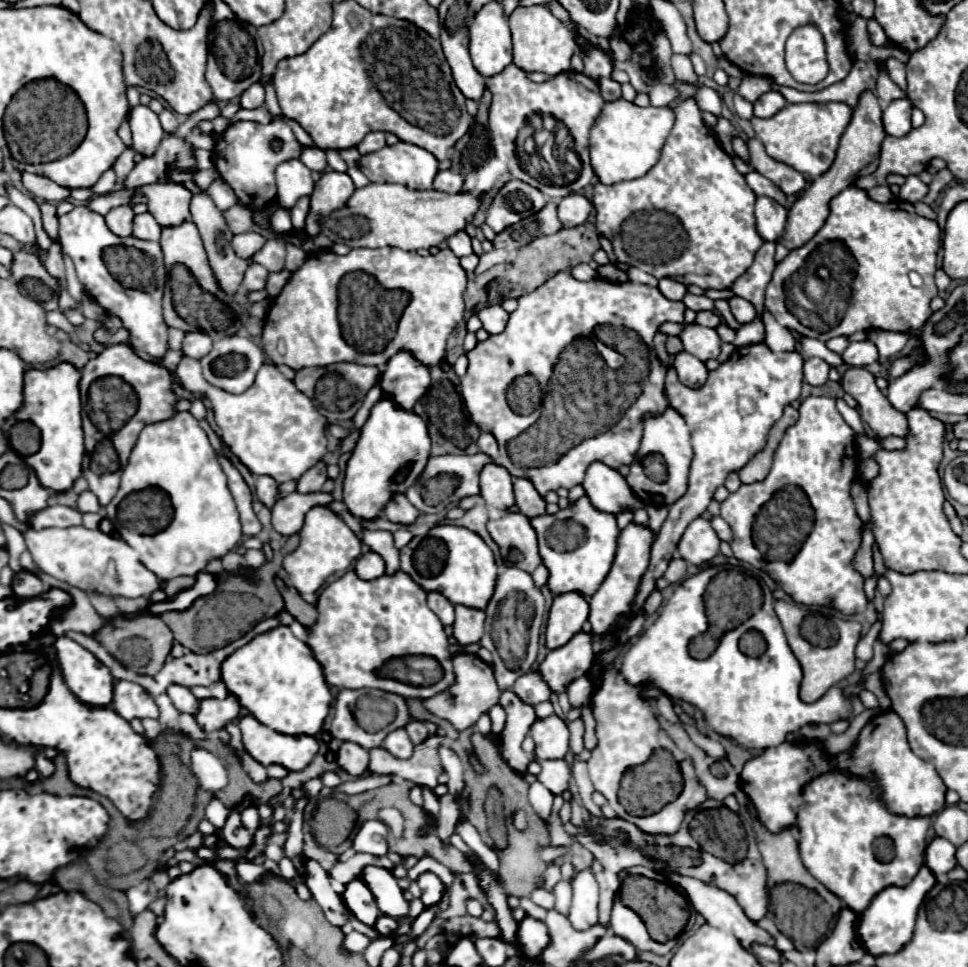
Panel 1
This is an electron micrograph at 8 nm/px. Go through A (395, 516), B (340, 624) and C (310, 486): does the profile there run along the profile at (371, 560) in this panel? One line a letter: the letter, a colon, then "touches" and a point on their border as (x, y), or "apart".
A: apart
B: touches (363, 578)
C: apart

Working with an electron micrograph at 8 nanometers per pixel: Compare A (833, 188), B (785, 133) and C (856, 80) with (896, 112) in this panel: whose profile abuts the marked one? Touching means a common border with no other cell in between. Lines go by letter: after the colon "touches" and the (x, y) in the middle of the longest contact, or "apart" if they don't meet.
A: touches (882, 122)
B: apart
C: apart

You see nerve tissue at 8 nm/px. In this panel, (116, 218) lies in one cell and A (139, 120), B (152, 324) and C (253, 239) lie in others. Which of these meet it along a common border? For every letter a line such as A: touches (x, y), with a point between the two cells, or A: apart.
A: apart
B: touches (112, 231)
C: apart

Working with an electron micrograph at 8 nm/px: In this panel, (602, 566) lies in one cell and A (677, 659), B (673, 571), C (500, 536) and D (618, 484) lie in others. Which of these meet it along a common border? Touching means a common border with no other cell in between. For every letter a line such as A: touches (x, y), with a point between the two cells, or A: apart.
A: apart
B: apart
C: touches (537, 540)
D: touches (597, 508)

